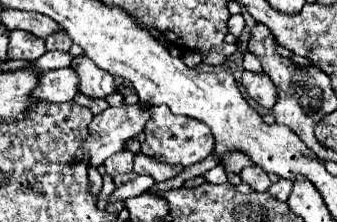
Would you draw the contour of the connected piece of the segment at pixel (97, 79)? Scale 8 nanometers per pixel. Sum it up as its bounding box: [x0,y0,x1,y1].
[71,57,115,99]

